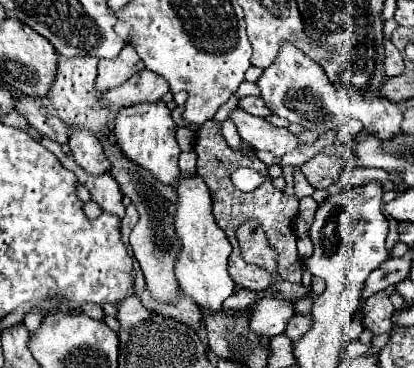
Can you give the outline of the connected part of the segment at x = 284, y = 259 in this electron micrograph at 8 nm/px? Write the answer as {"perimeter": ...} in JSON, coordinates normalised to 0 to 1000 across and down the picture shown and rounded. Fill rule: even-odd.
{"perimeter":[[[505,326],[495,332],[481,359],[476,359],[476,386],[471,386],[471,413],[476,413],[476,467],[495,484],[500,505],[510,511],[510,533],[514,533],[514,582],[519,598],[529,609],[529,620],[539,620],[543,636],[568,636],[572,614],[587,598],[616,592],[635,609],[650,663],[664,668],[669,690],[674,690],[674,745],[698,761],[698,766],[717,766],[727,772],[727,712],[717,696],[717,644],[708,630],[708,598],[717,587],[717,565],[722,565],[722,538],[713,527],[688,527],[684,516],[669,516],[655,500],[655,478],[645,473],[645,446],[626,435],[616,408],[601,424],[589,405],[563,408],[548,397],[543,375],[534,370],[534,337]],[[577,451],[601,451],[611,462],[621,462],[626,473],[635,473],[640,495],[616,511],[601,527],[577,522],[563,495],[558,495],[558,467],[572,462]]]}

